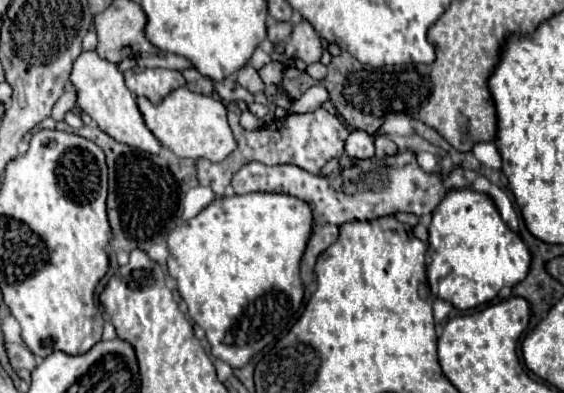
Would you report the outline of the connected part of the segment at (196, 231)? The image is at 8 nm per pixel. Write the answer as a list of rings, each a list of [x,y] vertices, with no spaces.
[[[247,193],[217,197],[197,217],[185,221],[169,233],[167,267],[177,281],[177,289],[189,307],[189,315],[205,329],[211,351],[219,361],[239,369],[269,343],[287,335],[301,315],[303,283],[299,263],[313,231],[311,207],[291,195],[281,193]]]

